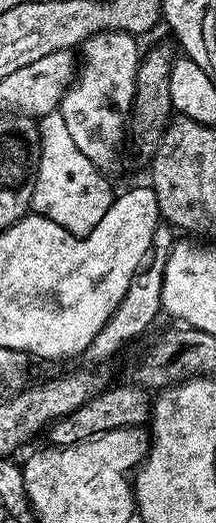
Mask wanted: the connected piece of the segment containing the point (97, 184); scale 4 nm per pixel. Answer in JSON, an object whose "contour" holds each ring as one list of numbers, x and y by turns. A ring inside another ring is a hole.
{"contour":[[58,109,43,116,37,127,40,145,33,178,31,210,62,225,71,235,84,238,105,216,106,209,112,204,114,190,107,181,108,177,78,149]]}

